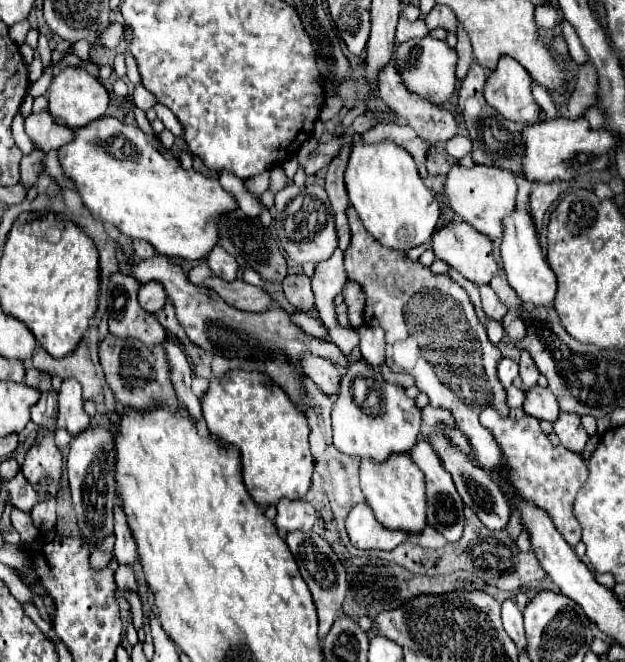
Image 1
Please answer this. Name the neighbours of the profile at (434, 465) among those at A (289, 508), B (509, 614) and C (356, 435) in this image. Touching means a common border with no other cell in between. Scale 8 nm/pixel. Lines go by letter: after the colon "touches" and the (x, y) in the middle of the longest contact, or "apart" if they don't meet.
A: apart
B: apart
C: touches (413, 444)

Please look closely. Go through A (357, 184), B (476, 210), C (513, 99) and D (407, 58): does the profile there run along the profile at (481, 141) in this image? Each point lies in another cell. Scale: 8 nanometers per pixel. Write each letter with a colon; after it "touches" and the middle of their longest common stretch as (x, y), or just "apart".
A: apart
B: touches (498, 167)
C: touches (493, 107)
D: touches (456, 89)

